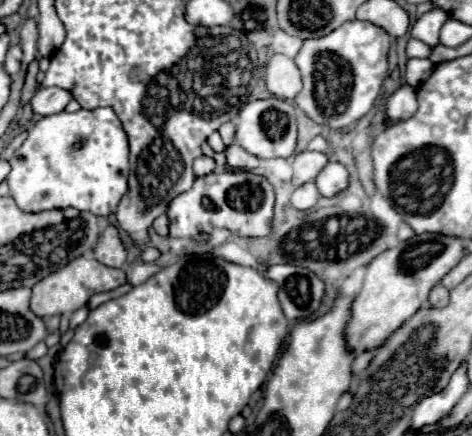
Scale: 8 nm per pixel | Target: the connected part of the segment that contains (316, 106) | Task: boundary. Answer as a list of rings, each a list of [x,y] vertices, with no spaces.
[[[351,20],[323,38],[305,40],[295,56],[295,64],[303,78],[303,90],[295,104],[317,124],[343,128],[363,118],[375,104],[387,76],[387,52],[393,38],[377,24],[367,20]]]

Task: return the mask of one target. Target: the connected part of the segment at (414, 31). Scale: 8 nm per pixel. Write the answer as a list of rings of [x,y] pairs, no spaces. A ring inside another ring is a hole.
[[[437,6],[417,20],[417,24],[411,28],[411,36],[419,38],[421,42],[425,42],[433,48],[439,44],[439,30],[447,18],[449,18],[449,14]]]

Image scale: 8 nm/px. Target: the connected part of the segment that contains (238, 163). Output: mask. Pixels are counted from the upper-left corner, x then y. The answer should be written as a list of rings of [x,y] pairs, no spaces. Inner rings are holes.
[[[231,144],[227,146],[227,164],[231,168],[239,168],[239,170],[255,170],[261,166],[261,160],[249,152],[245,152],[241,146]]]

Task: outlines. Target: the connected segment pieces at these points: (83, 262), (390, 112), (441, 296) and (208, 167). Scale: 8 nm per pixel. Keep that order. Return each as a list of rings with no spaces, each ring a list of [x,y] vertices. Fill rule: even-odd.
[[[77,258],[73,264],[67,264],[65,268],[49,274],[45,280],[37,282],[33,286],[31,294],[31,312],[41,316],[41,318],[51,318],[51,316],[63,316],[71,314],[87,304],[87,300],[97,294],[97,292],[109,292],[125,284],[125,272],[117,268],[109,268],[97,260],[89,258]]]
[[[403,84],[389,100],[387,100],[387,116],[389,116],[389,124],[397,124],[401,120],[407,120],[409,116],[413,116],[413,112],[417,112],[417,96],[415,96],[415,88],[411,88],[409,84]]]
[[[437,284],[431,294],[429,294],[429,306],[433,308],[443,308],[445,304],[449,304],[449,290],[441,284]]]
[[[199,156],[193,164],[193,170],[195,170],[195,176],[205,176],[215,170],[215,160],[209,156]]]

